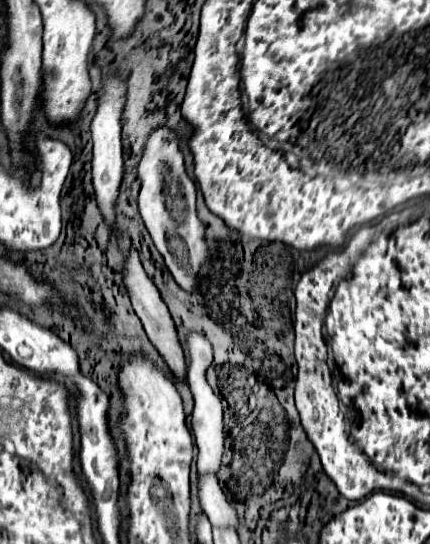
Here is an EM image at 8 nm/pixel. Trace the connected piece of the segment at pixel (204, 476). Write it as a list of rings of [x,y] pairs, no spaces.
[[[201,473],[197,479],[197,489],[199,489],[201,509],[209,517],[213,527],[221,527],[221,525],[237,527],[235,509],[225,499],[225,493],[219,487],[217,477],[213,473]]]

